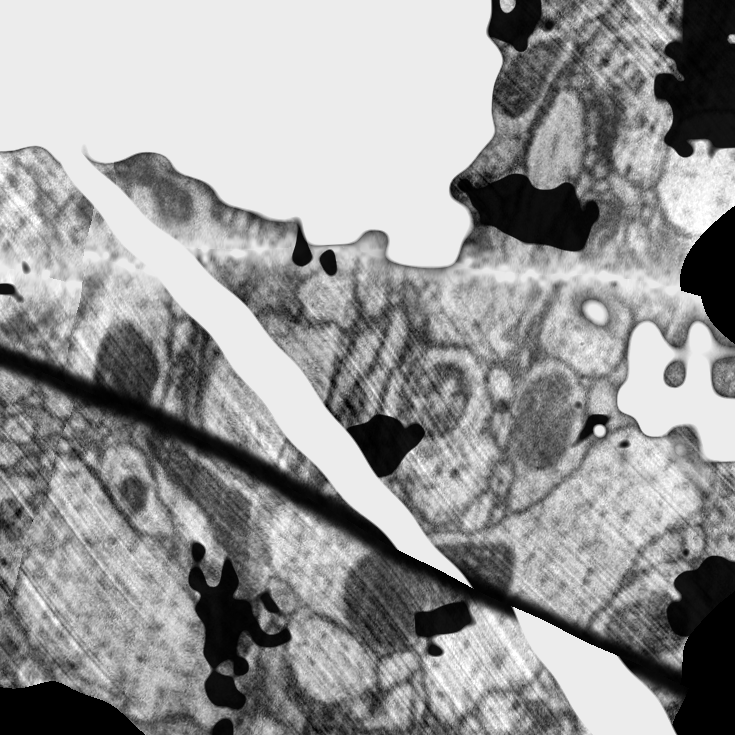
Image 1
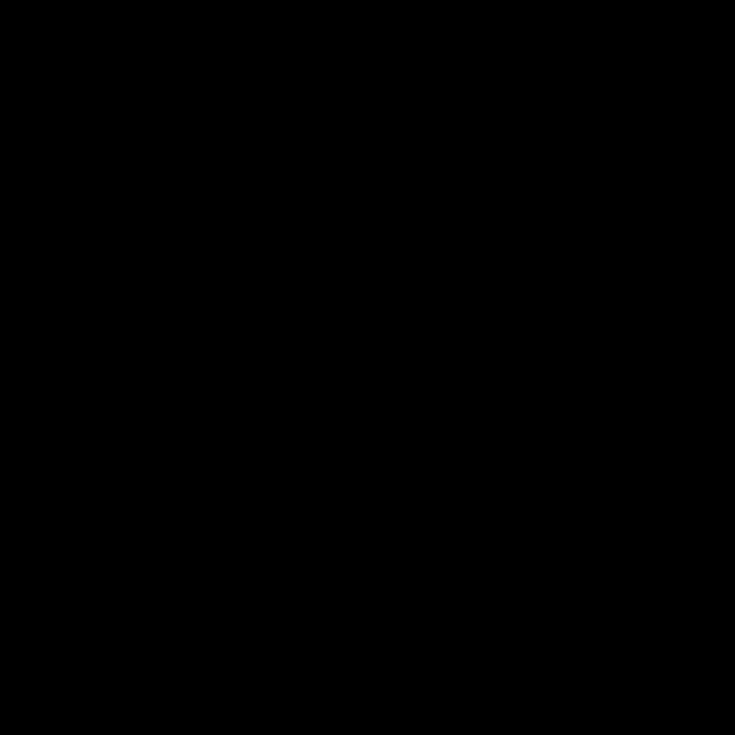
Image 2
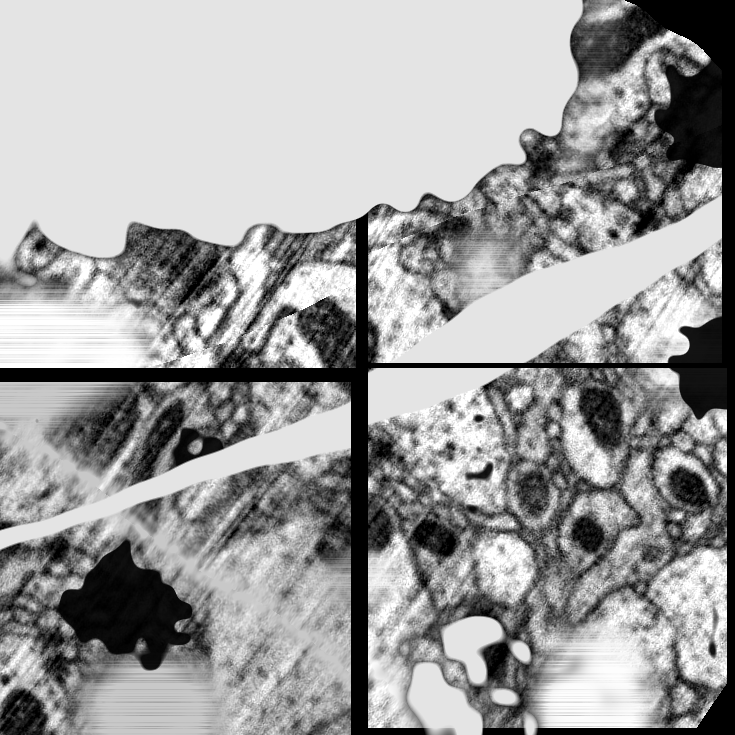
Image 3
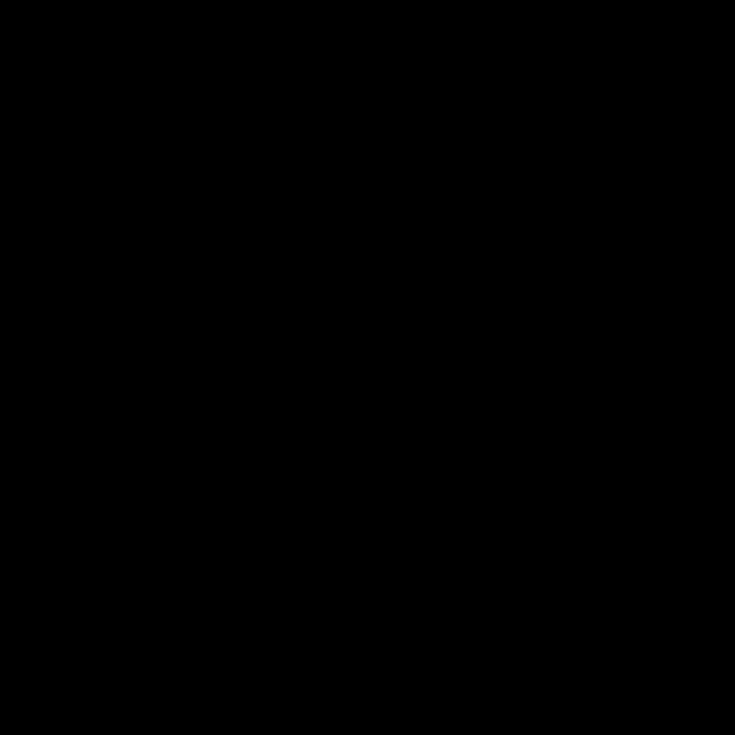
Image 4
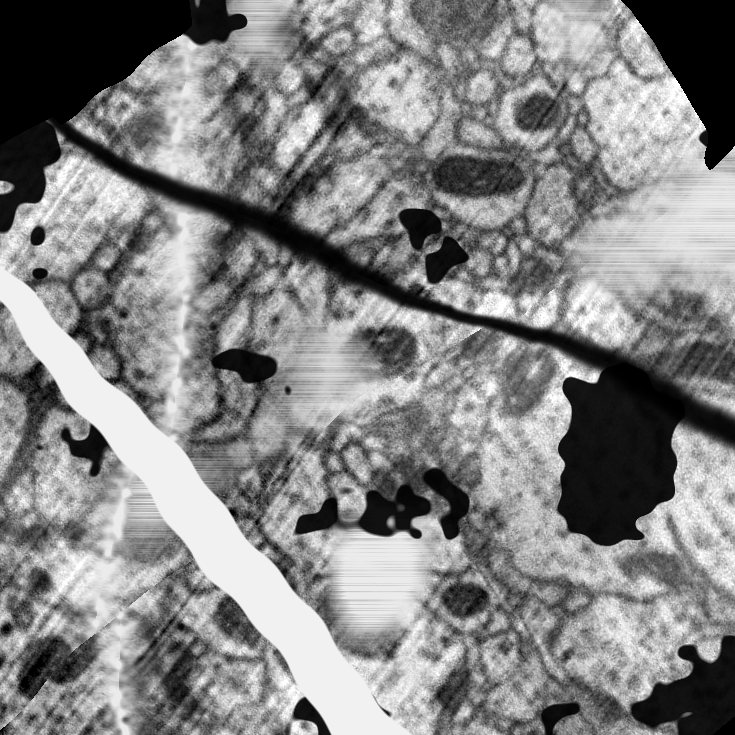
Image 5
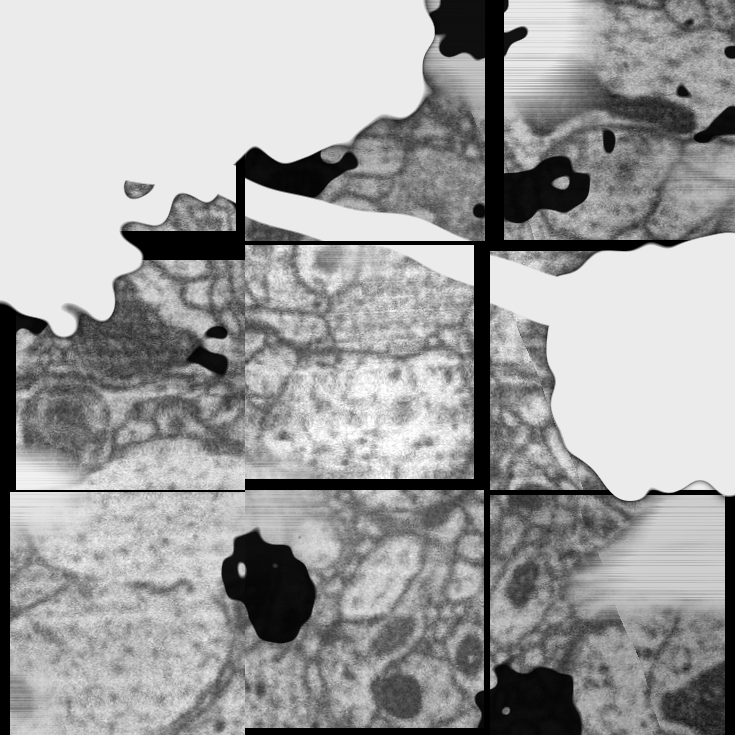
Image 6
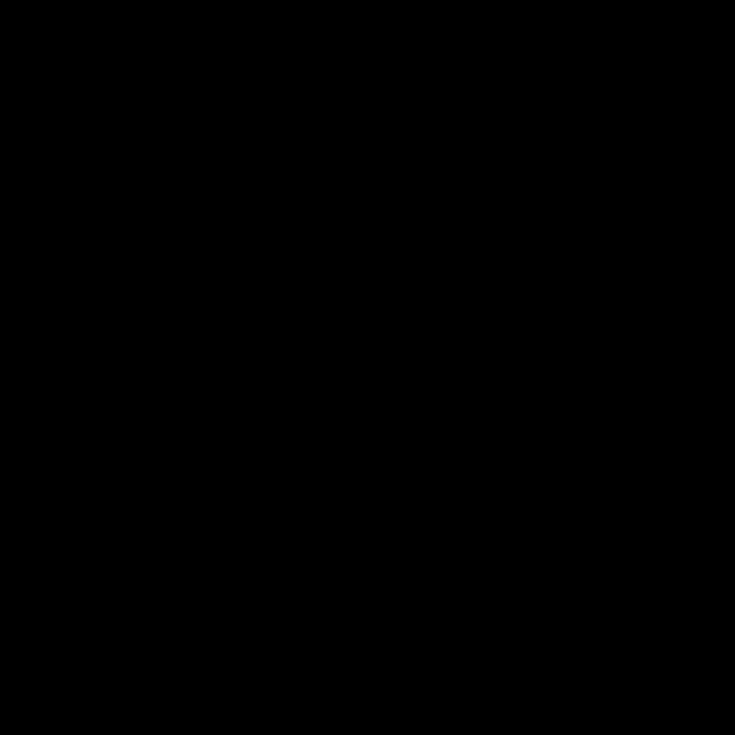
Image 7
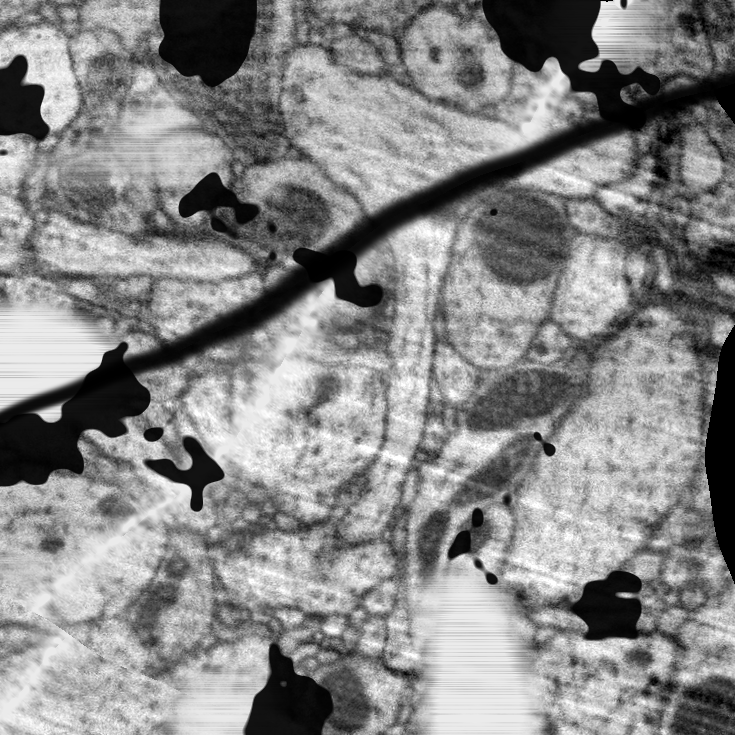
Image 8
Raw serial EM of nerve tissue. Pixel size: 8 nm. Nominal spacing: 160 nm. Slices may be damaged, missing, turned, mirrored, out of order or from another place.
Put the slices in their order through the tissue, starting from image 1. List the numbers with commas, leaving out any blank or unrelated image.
1, 8, 6, 3, 5

